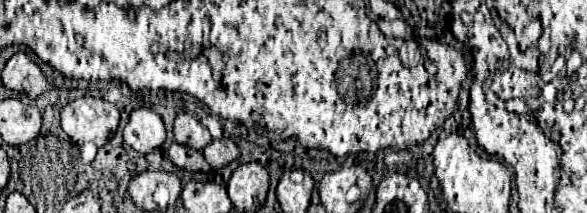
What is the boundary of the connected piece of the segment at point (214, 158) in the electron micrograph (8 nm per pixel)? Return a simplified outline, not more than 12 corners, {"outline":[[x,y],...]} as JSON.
{"outline":[[214,139],[204,147],[212,169],[240,157],[232,139]]}

